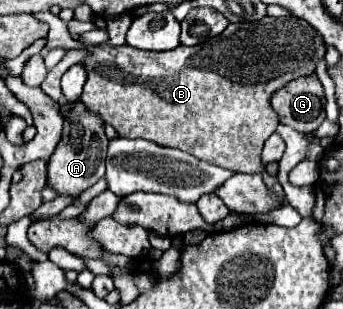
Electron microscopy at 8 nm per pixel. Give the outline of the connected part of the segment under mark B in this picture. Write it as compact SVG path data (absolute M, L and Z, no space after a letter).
M265 17L251 23L231 23L215 39L207 39L199 45L179 45L171 51L141 51L129 45L121 47L91 47L93 55L85 59L87 81L83 87L81 101L103 115L105 123L115 127L121 137L143 137L165 147L177 147L189 155L211 165L239 171L239 173L261 173L269 191L285 199L283 187L277 177L269 177L261 167L261 149L271 133L275 133L279 119L269 99L273 93L283 89L289 81L309 77L315 73L319 61L325 59L327 45L317 29L307 21L287 17Z

